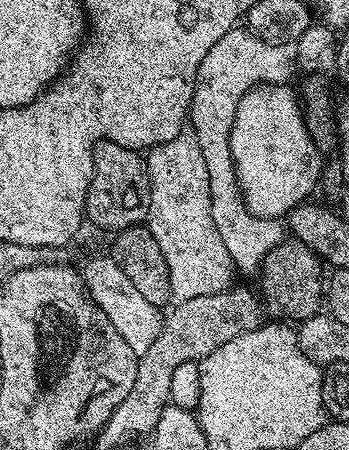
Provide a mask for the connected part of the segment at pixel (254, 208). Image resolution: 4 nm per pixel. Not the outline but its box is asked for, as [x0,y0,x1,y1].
[229,84,323,218]

